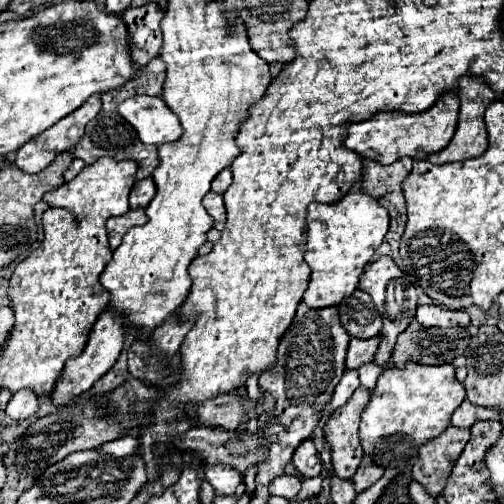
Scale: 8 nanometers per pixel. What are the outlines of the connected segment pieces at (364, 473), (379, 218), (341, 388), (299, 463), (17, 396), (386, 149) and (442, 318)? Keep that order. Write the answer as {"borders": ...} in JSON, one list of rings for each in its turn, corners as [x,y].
{"borders":[[[[363,456],[363,462],[353,476],[353,484],[355,484],[357,492],[363,492],[369,486],[373,486],[381,476],[383,476],[383,468],[377,466],[369,456]]],[[[361,188],[347,192],[331,204],[311,204],[307,214],[307,250],[305,262],[311,266],[311,282],[303,294],[309,308],[337,306],[345,296],[353,294],[359,276],[387,234],[387,210],[379,206]]],[[[347,370],[347,372],[343,374],[341,382],[337,384],[337,390],[335,390],[335,394],[333,394],[333,400],[331,400],[329,408],[323,412],[323,416],[329,416],[329,414],[335,412],[339,406],[343,406],[357,388],[359,388],[359,374],[357,374],[357,370]]],[[[305,440],[305,444],[301,444],[295,450],[293,464],[295,464],[299,476],[303,476],[303,478],[313,478],[313,476],[321,474],[321,458],[315,450],[313,440]]],[[[25,388],[25,390],[19,390],[19,392],[13,394],[13,398],[9,400],[5,412],[7,412],[7,416],[11,416],[15,420],[23,420],[23,418],[33,416],[37,412],[37,408],[39,408],[37,394],[33,390]]],[[[447,92],[429,110],[421,114],[377,112],[373,118],[365,122],[351,124],[345,146],[349,150],[355,150],[367,160],[373,160],[379,164],[393,164],[403,156],[417,158],[423,154],[433,154],[443,150],[455,134],[457,118],[459,118],[459,96],[455,92]]],[[[419,306],[417,320],[421,326],[441,326],[441,328],[469,328],[469,314],[461,310],[447,310],[443,306]]]]}

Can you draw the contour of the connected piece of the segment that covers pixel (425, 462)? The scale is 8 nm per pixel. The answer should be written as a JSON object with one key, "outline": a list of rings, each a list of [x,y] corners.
{"outline":[[[447,428],[441,436],[419,448],[419,458],[413,466],[413,478],[427,490],[431,498],[441,496],[445,482],[469,440],[469,430]]]}

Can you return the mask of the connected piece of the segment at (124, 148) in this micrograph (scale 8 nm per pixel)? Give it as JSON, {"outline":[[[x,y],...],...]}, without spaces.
{"outline":[[[99,112],[87,126],[85,126],[85,134],[83,138],[75,144],[75,150],[73,150],[75,158],[81,158],[85,164],[93,164],[95,160],[103,158],[103,156],[109,156],[109,158],[117,158],[117,160],[123,160],[123,158],[131,158],[139,164],[139,170],[137,170],[137,180],[145,180],[153,174],[153,170],[157,168],[159,164],[159,154],[157,154],[157,148],[153,146],[147,146],[147,144],[141,144],[137,132],[133,132],[133,126],[123,120],[117,112]]]}

